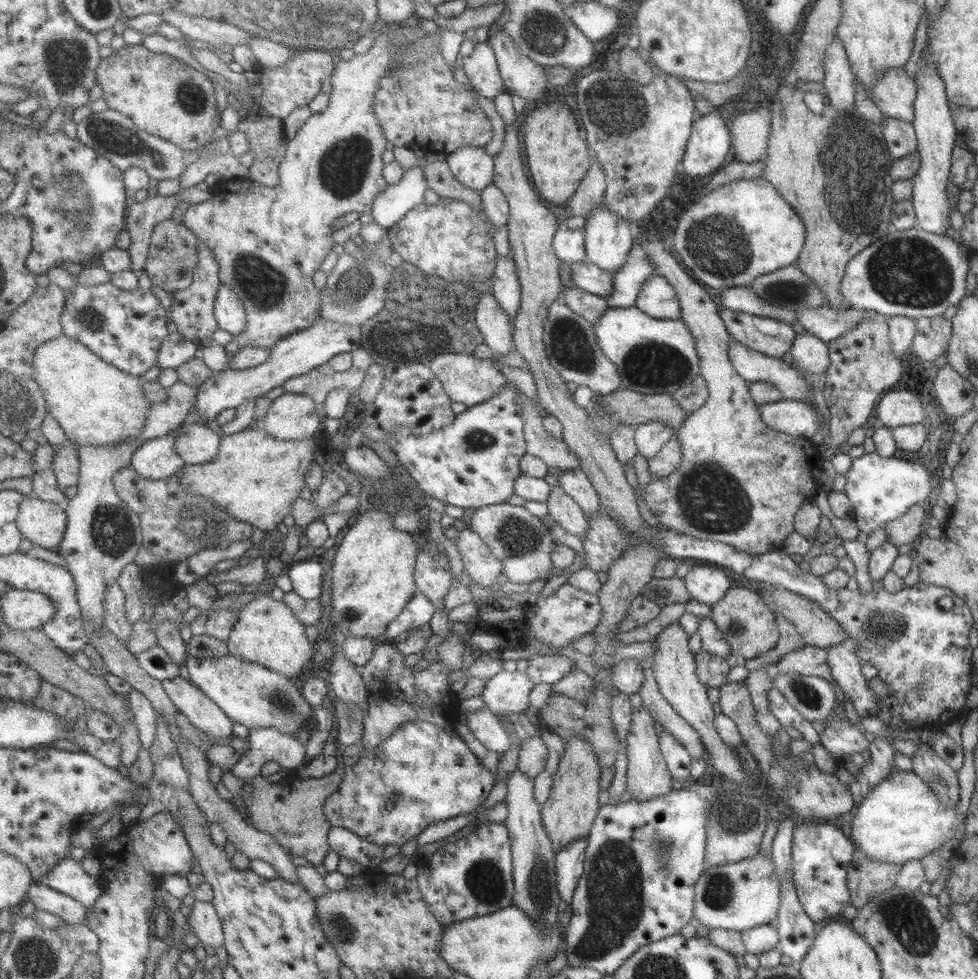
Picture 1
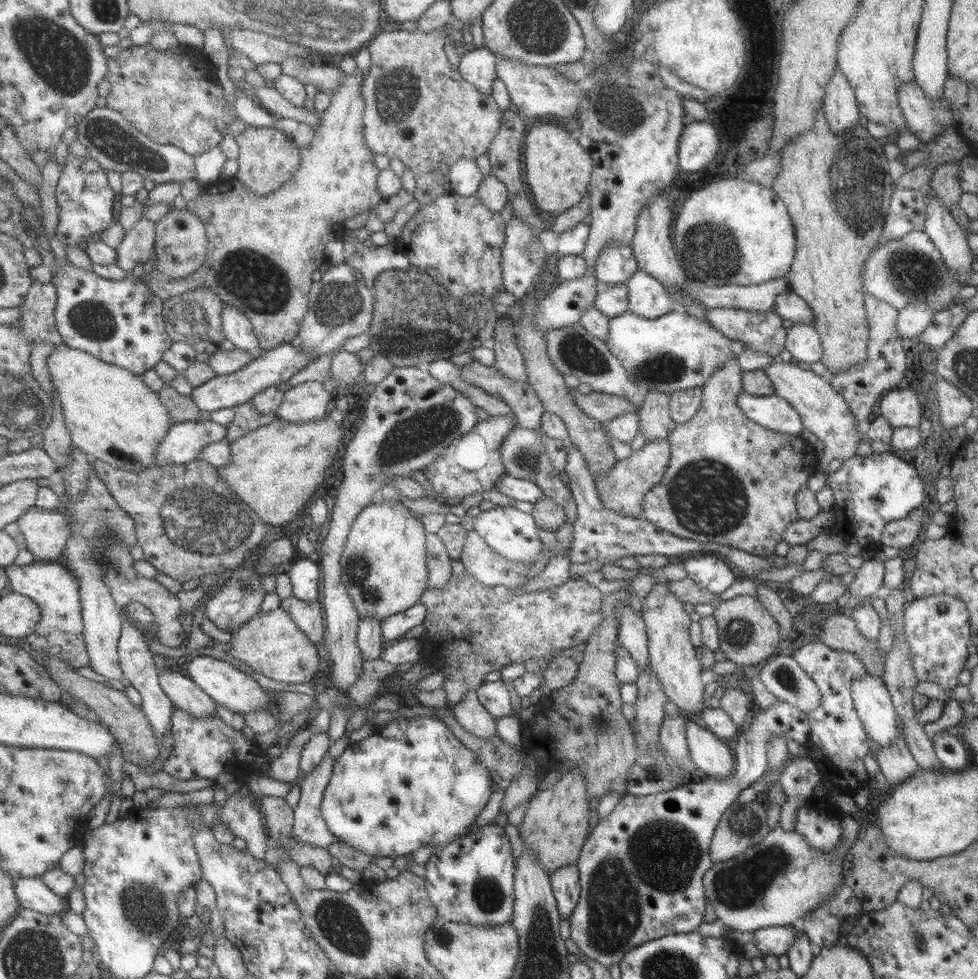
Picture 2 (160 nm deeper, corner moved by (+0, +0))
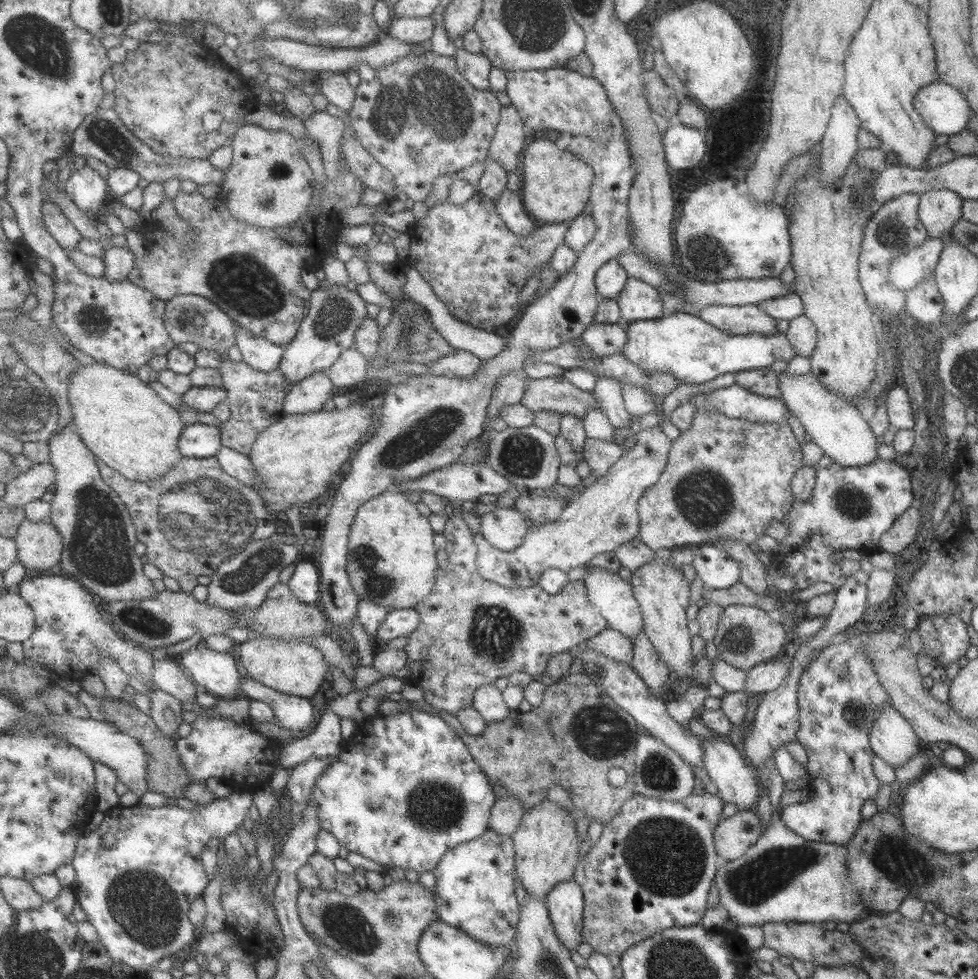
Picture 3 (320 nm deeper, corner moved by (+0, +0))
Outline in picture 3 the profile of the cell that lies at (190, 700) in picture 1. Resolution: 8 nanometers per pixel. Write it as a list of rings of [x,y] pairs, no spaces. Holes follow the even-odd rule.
[[[166,658],[154,662],[154,682],[158,689],[176,696],[188,707],[195,706],[197,694],[202,689],[199,685],[187,678],[181,666],[177,664],[177,658]]]

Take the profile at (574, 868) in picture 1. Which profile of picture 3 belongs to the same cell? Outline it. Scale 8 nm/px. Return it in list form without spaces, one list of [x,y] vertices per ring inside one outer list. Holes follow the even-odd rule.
[[[573,880],[559,882],[547,893],[546,907],[555,936],[568,950],[582,942],[582,908],[584,900],[579,885]]]

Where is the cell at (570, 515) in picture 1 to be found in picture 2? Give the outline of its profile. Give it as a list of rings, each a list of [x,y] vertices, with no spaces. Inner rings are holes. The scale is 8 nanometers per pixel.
[[[513,427],[501,441],[499,448],[501,464],[509,476],[529,482],[533,481],[533,484],[542,490],[543,495],[551,497],[563,507],[563,503],[571,496],[570,489],[567,489],[559,479],[558,472],[553,468],[549,456],[544,453],[545,449],[541,438],[533,429]]]

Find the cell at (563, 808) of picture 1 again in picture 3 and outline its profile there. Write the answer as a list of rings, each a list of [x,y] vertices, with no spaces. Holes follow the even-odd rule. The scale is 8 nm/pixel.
[[[547,799],[525,810],[518,827],[510,836],[514,846],[515,878],[531,899],[545,899],[559,882],[572,880],[577,866],[579,843],[575,825],[569,815]]]

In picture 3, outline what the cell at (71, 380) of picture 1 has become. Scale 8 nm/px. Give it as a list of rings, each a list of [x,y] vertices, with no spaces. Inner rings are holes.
[[[105,363],[84,364],[74,370],[69,396],[85,444],[125,478],[139,482],[159,480],[184,459],[180,438],[186,422],[179,410],[161,400],[135,373]]]

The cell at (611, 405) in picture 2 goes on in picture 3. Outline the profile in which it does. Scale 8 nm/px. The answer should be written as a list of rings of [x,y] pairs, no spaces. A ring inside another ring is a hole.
[[[560,376],[527,379],[520,403],[534,414],[538,411],[571,414],[582,419],[589,408],[599,409],[590,392],[575,388]]]

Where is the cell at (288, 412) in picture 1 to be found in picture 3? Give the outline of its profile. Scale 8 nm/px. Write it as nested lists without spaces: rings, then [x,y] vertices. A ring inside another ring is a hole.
[[[316,371],[291,387],[284,406],[286,415],[320,412],[323,404],[333,398],[336,388],[328,371]]]

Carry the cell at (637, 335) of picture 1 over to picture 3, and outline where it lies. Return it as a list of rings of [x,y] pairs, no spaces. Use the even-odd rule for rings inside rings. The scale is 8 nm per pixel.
[[[675,312],[653,320],[634,320],[625,324],[627,342],[623,353],[632,363],[640,366],[648,376],[655,371],[667,371],[681,384],[703,384],[727,372],[753,370],[754,368],[770,367],[775,360],[791,360],[795,355],[793,345],[787,340],[786,334],[775,331],[774,334],[751,333],[734,335],[707,324],[696,313]]]

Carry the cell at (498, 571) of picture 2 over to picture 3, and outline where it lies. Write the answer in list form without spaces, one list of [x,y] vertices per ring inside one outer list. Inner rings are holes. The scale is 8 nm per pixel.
[[[658,427],[639,430],[635,435],[635,444],[621,455],[605,474],[597,476],[590,486],[585,487],[566,503],[557,520],[541,524],[529,523],[527,532],[523,535],[521,544],[511,552],[503,552],[493,548],[480,533],[473,535],[476,544],[476,569],[483,580],[498,584],[503,588],[529,588],[538,584],[540,574],[548,568],[558,568],[561,572],[569,572],[575,566],[587,565],[589,559],[596,554],[615,551],[619,544],[623,544],[637,536],[638,518],[637,501],[641,493],[657,482],[660,472],[663,472],[668,461],[668,452],[672,441]]]

